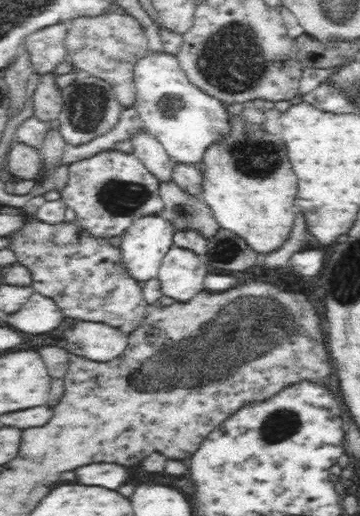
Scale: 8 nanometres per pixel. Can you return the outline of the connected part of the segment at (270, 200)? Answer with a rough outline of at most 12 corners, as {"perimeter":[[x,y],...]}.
{"perimeter":[[230,117],[200,199],[254,254],[282,249],[296,177],[282,139]]}

